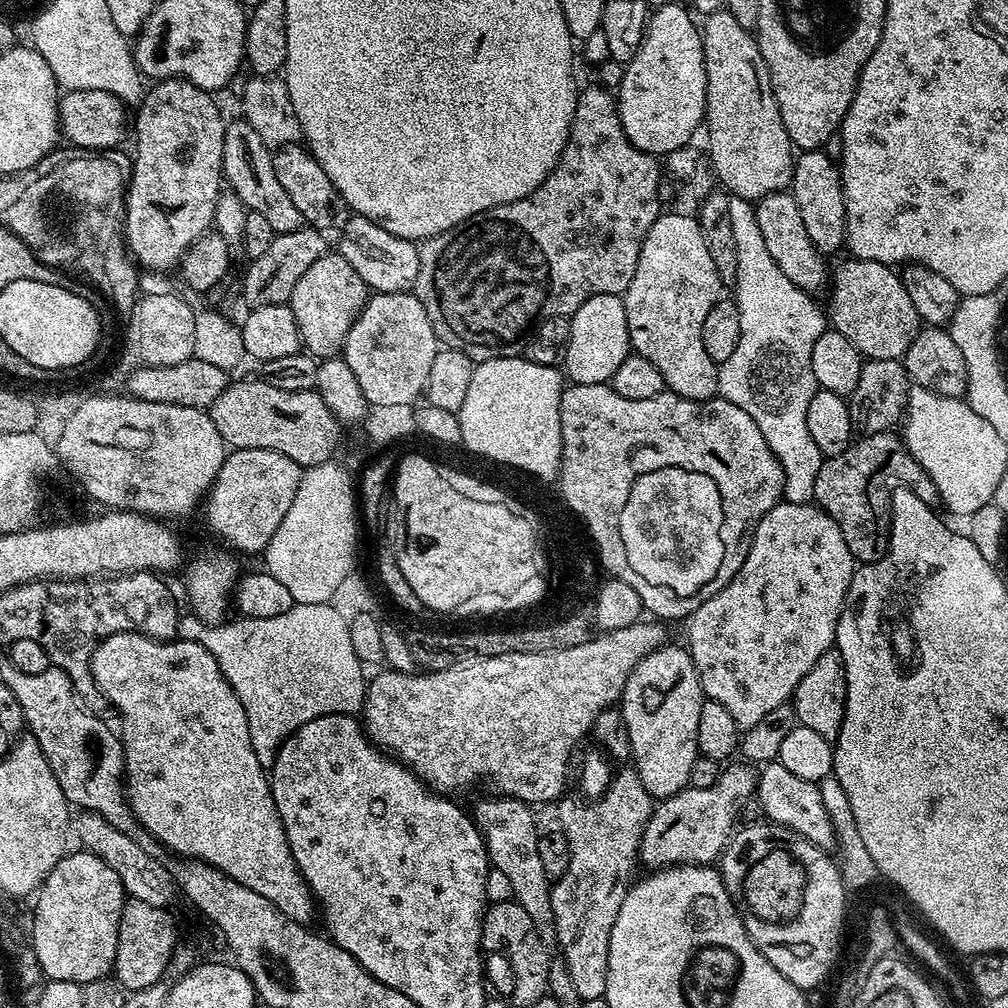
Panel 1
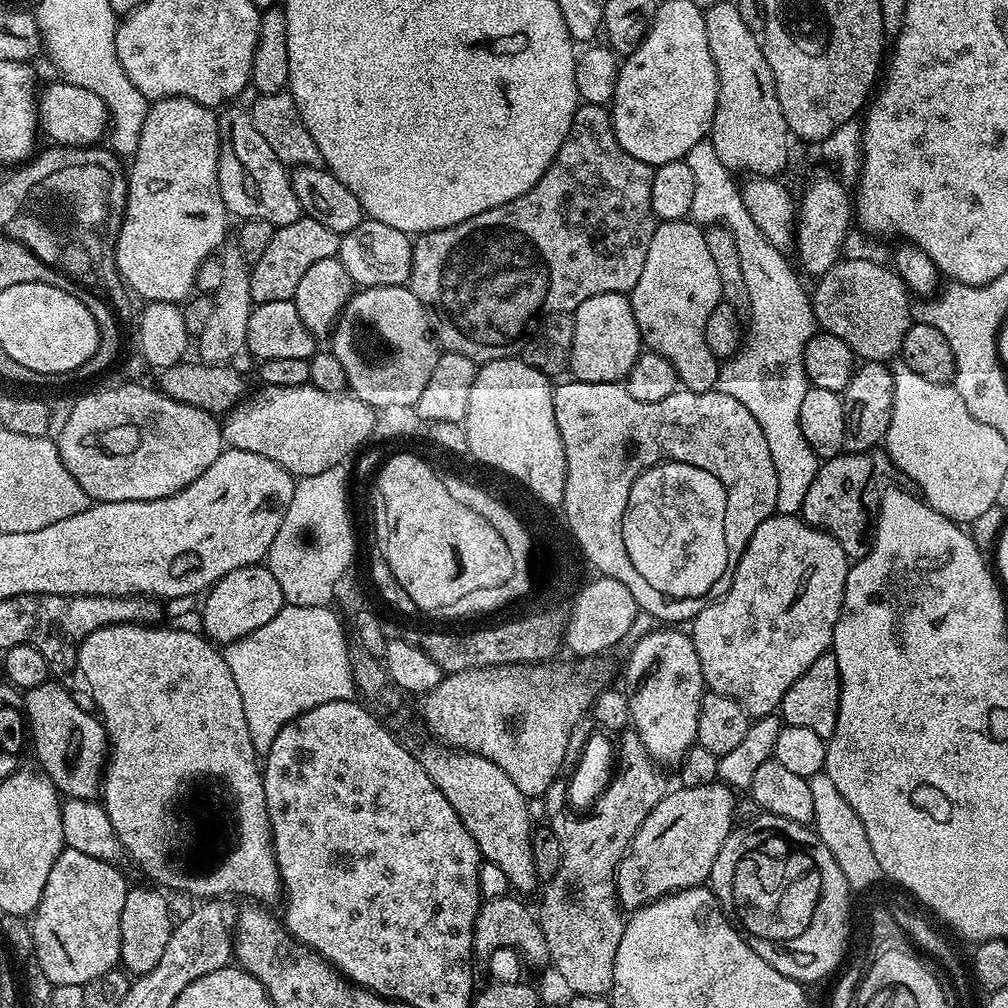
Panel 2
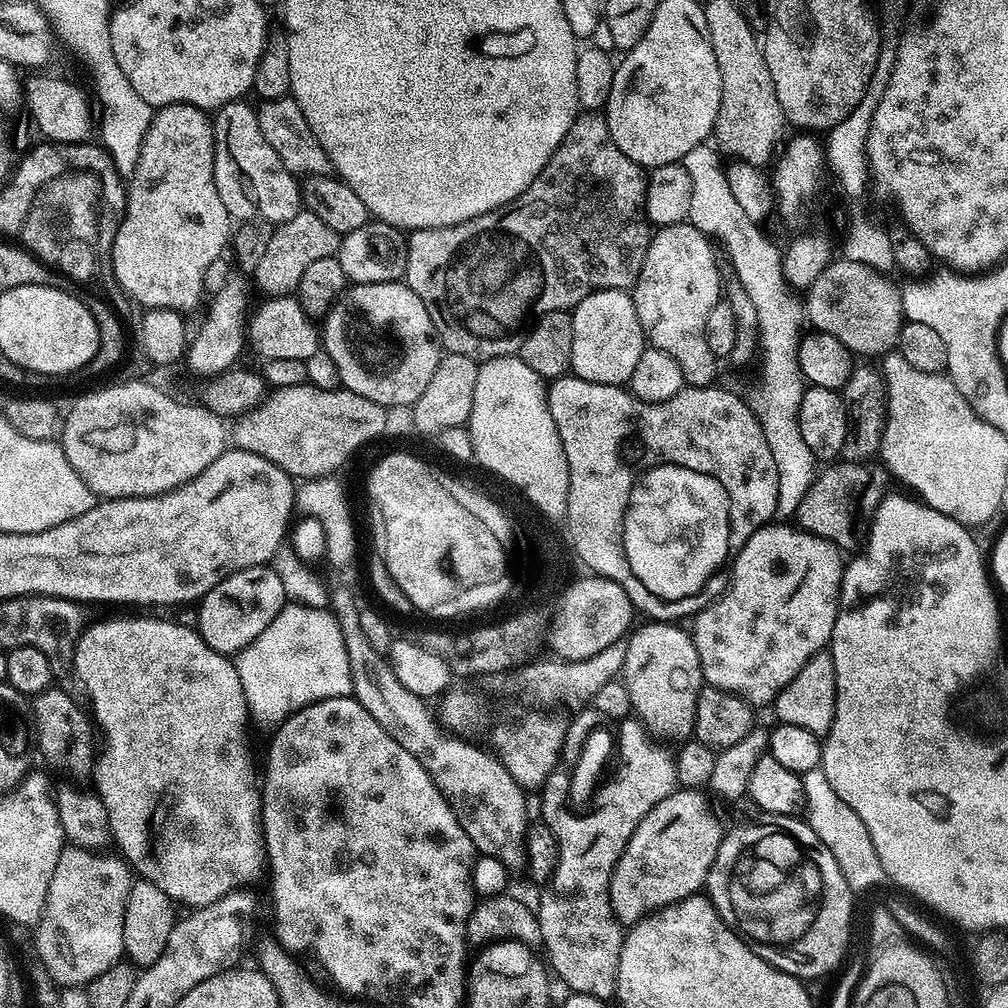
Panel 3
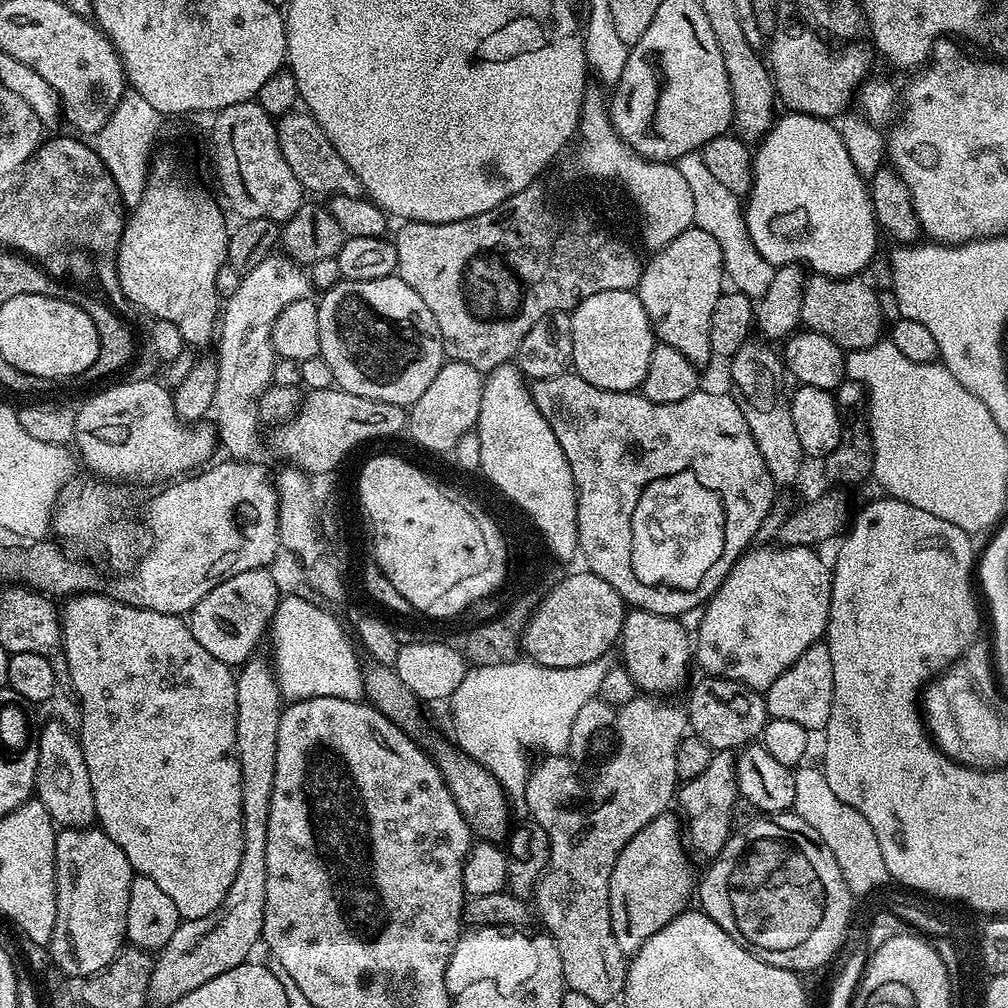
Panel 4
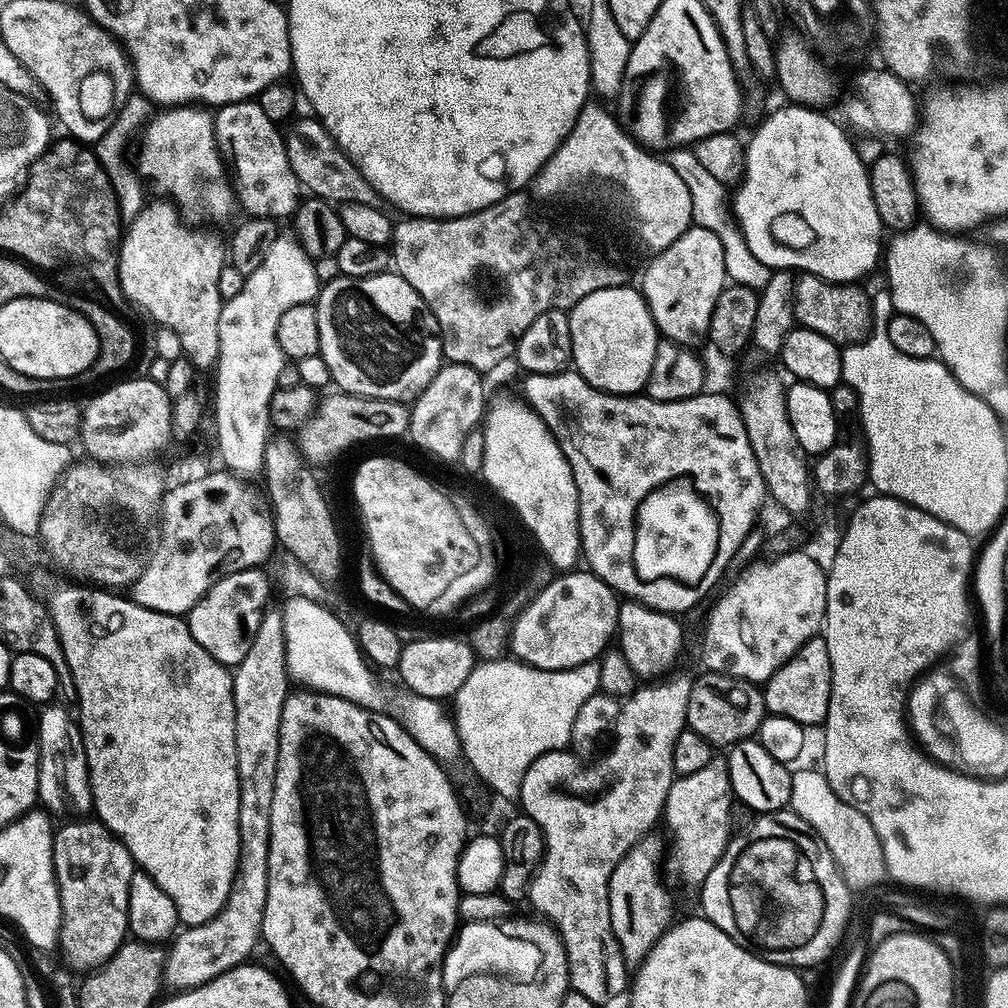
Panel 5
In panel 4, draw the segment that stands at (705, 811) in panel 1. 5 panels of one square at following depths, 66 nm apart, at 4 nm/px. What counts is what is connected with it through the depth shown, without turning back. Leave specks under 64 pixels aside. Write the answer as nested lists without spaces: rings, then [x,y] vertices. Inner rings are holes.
[[[667,812],[647,823],[619,852],[611,871],[611,928],[626,956],[635,955],[650,937],[685,911],[696,886],[684,854],[681,825],[679,828],[672,815]]]

